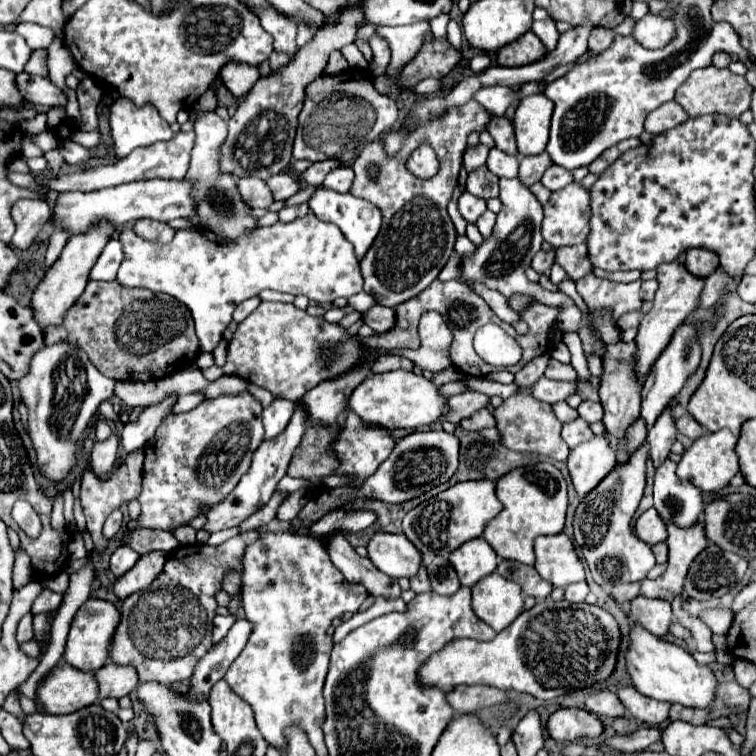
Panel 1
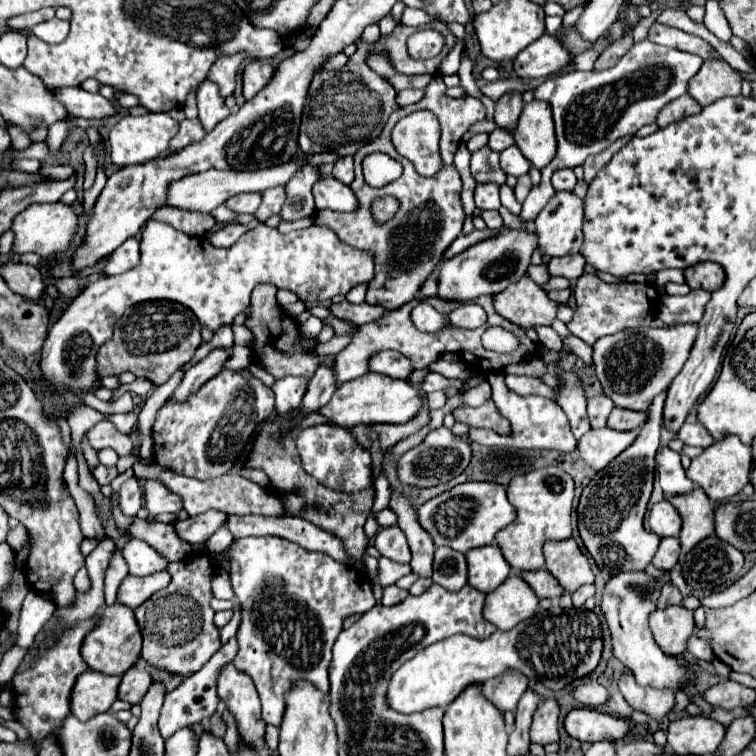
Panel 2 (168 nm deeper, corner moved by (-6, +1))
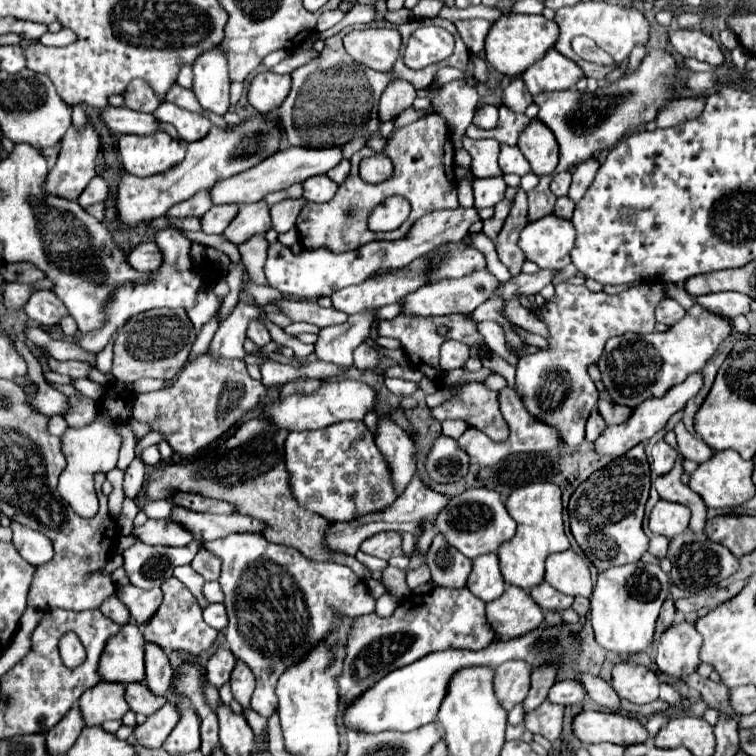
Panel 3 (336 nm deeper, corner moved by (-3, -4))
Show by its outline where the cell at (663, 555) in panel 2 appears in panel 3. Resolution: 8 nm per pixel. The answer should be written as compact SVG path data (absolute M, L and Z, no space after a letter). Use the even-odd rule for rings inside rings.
M653 536L649 552L655 558L665 558L667 556L667 544L669 544L669 538L665 538L665 536Z

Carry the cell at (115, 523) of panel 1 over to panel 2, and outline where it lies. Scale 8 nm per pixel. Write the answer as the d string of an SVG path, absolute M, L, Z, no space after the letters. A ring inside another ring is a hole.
M132 475L128 481L122 483L120 487L120 507L124 515L134 517L138 509L142 507L142 485L136 475Z

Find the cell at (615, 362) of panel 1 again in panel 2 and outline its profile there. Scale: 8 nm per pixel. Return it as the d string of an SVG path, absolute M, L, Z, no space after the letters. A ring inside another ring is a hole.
M680 323L672 327L638 327L624 329L614 335L602 337L594 343L594 367L596 375L614 405L624 409L644 411L650 407L652 399L666 391L672 379L680 373L686 363L694 339L698 335L698 323Z

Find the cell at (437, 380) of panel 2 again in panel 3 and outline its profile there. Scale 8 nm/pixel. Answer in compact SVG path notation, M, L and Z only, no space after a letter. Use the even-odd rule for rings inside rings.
M387 378L384 384L397 396L411 396L411 394L415 394L419 390L419 384L407 382L407 380L401 380L401 378Z

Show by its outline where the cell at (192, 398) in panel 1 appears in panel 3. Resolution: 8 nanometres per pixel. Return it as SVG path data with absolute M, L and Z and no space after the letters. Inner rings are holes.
M265 234L255 236L251 240L247 240L245 244L239 246L245 270L249 274L249 280L253 280L253 284L257 286L269 286L265 274L263 274L263 262L265 262L265 254L267 254L267 240Z

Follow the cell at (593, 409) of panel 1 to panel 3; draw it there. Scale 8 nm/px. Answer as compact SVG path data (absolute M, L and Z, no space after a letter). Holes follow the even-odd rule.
M595 408L587 420L587 440L589 442L595 442L595 438L605 430L605 420L601 418L599 410Z

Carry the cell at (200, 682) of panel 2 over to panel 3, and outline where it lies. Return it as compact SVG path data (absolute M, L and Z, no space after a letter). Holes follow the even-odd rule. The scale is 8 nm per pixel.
M167 702L157 714L147 716L145 724L137 726L133 732L133 742L139 742L145 748L159 748L169 732L179 722L179 710L173 702Z

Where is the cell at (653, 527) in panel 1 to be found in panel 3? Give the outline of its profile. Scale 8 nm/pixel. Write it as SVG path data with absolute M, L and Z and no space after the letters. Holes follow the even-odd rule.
M659 500L649 514L649 530L653 534L673 538L673 536L685 532L687 524L689 524L689 516L691 516L691 512L685 506L673 504L667 500Z

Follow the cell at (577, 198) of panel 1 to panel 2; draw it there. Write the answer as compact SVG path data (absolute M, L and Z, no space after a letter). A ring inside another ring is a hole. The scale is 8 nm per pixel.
M560 191L534 219L538 247L548 257L574 255L582 247L584 201L572 191Z

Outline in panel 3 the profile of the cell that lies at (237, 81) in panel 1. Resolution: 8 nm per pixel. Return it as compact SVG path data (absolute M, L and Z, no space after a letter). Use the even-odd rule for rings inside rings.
M261 72L253 78L247 100L259 112L273 112L287 98L289 90L291 90L291 76Z

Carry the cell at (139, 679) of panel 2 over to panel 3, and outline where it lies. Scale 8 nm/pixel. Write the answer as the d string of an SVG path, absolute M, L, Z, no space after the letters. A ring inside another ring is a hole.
M135 682L133 686L125 686L125 700L129 702L129 708L133 712L139 712L145 716L151 716L167 702L167 698L153 696L141 682Z

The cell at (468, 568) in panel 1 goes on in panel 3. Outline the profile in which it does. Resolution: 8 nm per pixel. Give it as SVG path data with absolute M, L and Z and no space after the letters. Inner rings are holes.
M483 554L481 558L473 558L473 570L469 574L467 588L483 602L491 602L503 594L505 580L501 578L497 554Z

